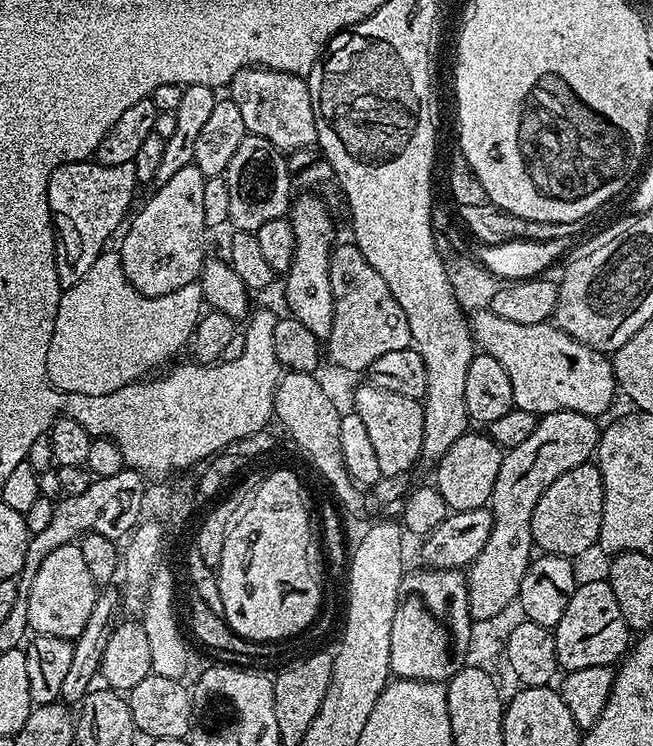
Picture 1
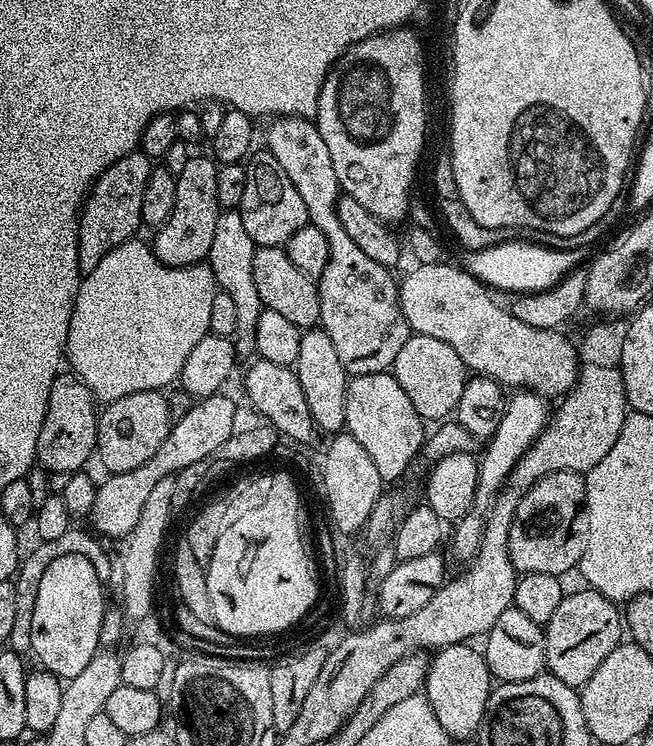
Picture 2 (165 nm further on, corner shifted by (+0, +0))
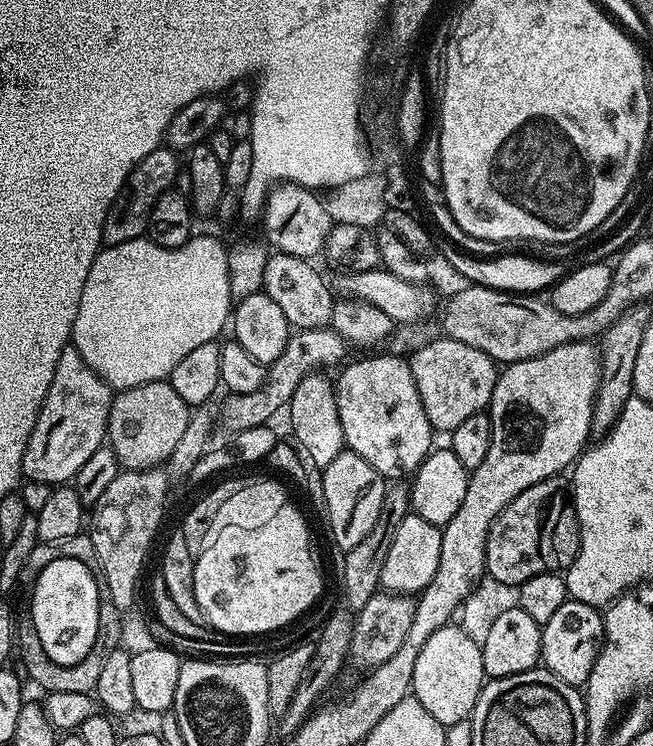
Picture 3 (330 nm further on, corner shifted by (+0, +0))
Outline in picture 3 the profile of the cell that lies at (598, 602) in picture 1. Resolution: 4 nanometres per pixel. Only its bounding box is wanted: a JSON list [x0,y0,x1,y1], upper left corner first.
[540,599,603,686]

